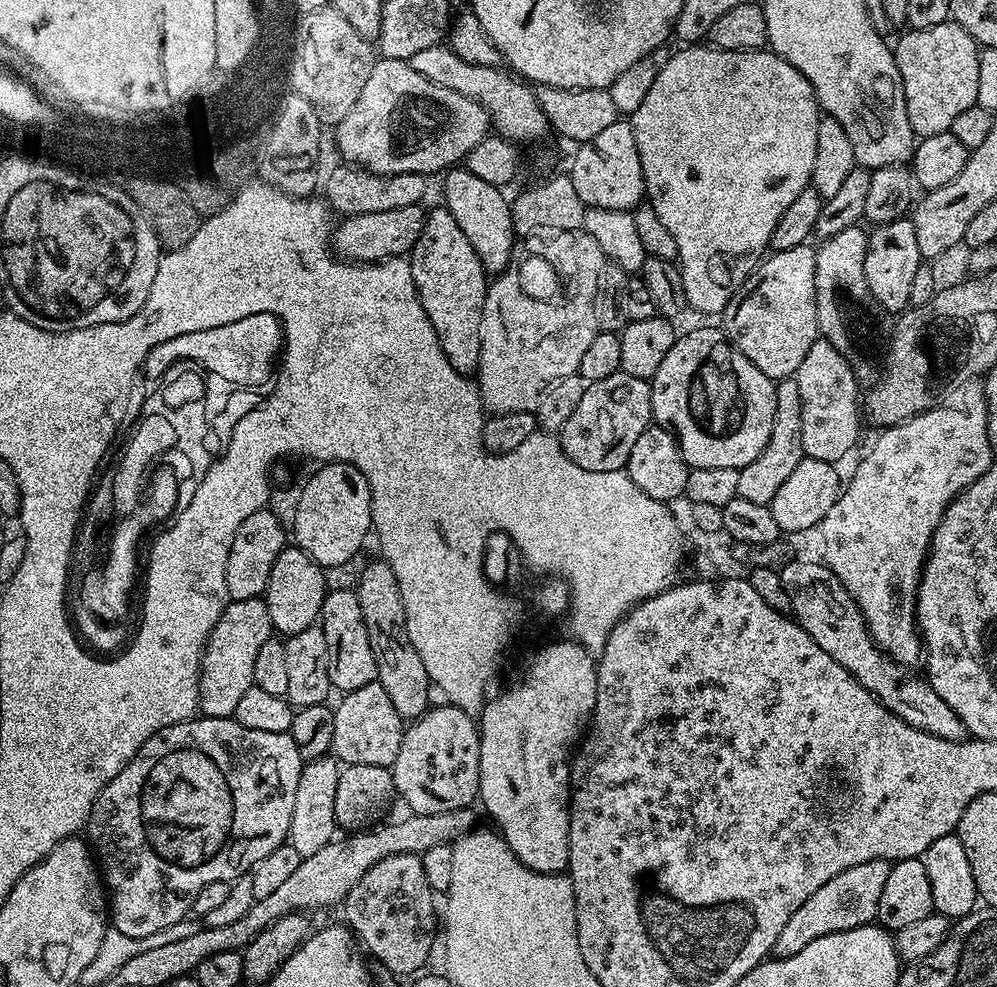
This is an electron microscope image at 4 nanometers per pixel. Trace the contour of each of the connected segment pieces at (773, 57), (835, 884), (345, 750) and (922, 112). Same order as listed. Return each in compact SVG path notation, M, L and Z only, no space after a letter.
M684 46L681 49L681 52L669 55L660 65L658 78L654 78L654 86L650 86L642 106L631 113L630 123L634 130L634 142L638 142L638 158L642 162L647 203L652 205L654 214L662 218L666 230L674 234L674 242L678 242L678 267L682 274L682 286L686 286L688 308L696 312L720 314L732 295L744 285L744 279L769 251L774 226L778 226L778 218L786 214L786 206L790 206L790 202L794 202L794 198L798 198L798 194L802 194L802 190L811 185L814 154L818 154L818 122L822 109L816 101L816 91L812 89L812 83L777 52L739 52L711 46Z
M871 860L862 866L850 866L850 870L830 878L826 886L814 890L814 894L810 894L810 898L806 898L806 902L802 902L794 914L790 914L790 922L786 922L782 934L778 934L775 955L783 958L798 954L798 950L810 946L814 938L873 923L878 914L878 897L882 894L882 886L886 886L889 867L887 860Z
M380 683L367 684L362 690L343 693L339 697L340 705L334 708L334 736L331 751L337 761L345 765L366 763L368 766L389 767L398 758L398 746L404 737L405 721L400 719L398 710L390 702L390 694Z
M955 22L914 28L905 33L894 44L894 51L912 131L920 138L950 132L958 114L977 107L980 48L974 37Z

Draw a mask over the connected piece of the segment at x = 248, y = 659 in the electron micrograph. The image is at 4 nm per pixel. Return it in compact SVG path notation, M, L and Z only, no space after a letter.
M255 596L234 600L224 608L224 614L208 636L204 652L200 656L200 706L206 716L231 717L236 711L242 694L254 687L254 662L258 649L273 639L274 629L267 599Z

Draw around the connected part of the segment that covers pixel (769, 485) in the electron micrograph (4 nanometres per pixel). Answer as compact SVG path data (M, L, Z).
M785 378L776 384L776 405L774 406L774 426L770 430L770 442L738 474L738 497L749 502L771 505L774 494L790 478L794 466L805 459L802 446L802 394L798 394L798 382L794 378Z

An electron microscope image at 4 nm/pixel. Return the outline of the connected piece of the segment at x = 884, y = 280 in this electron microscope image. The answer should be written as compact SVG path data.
M911 219L895 220L889 224L875 225L868 232L866 250L866 283L877 305L880 304L891 314L899 314L910 305L910 286L914 286L914 274L922 267L922 257L918 250L918 240L914 238Z

